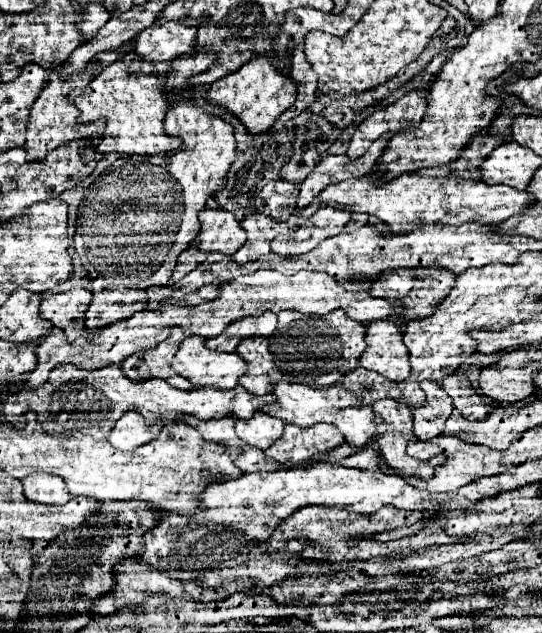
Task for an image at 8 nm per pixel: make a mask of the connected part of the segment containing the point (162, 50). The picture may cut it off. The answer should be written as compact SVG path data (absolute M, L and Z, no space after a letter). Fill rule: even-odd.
M164 22L162 26L150 26L136 38L136 60L132 72L138 72L142 62L172 62L178 56L194 50L196 30L186 28L180 22Z

